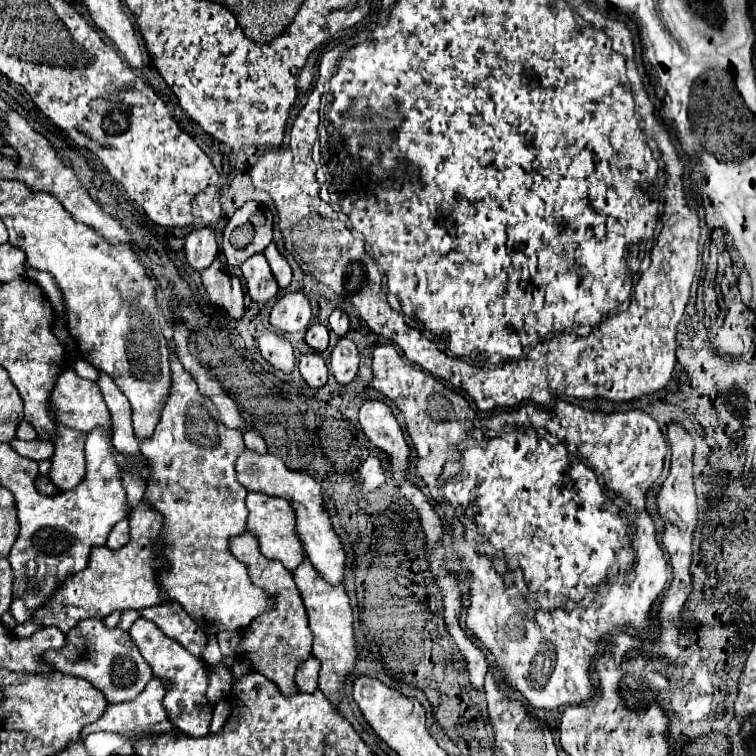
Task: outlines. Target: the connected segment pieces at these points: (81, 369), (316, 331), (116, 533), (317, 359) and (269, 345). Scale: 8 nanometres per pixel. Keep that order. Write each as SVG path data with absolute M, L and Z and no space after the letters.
M77 358L73 370L77 372L77 376L81 378L87 378L87 380L99 380L99 370L95 370L89 362L85 362L83 358Z
M313 324L307 334L305 334L305 342L311 350L315 352L323 352L327 350L327 344L329 344L329 334L327 334L327 328L323 324Z
M125 518L125 520L121 520L113 526L113 530L109 534L109 540L107 540L107 546L111 550L117 550L117 548L125 546L127 542L129 542L129 520Z
M301 354L299 356L299 372L309 388L323 388L327 382L327 366L319 354Z
M263 332L259 336L261 356L283 374L291 374L295 368L295 354L289 340L277 332Z

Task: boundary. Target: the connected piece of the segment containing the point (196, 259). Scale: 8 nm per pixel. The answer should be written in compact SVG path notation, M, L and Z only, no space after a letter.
M211 228L195 230L185 240L185 258L195 272L203 272L217 256L217 240Z

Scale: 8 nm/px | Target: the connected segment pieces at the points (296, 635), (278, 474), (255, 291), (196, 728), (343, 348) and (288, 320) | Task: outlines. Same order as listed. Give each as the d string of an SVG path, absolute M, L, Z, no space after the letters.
M241 534L229 540L231 554L247 566L249 580L273 596L275 604L269 612L259 614L247 628L243 628L243 640L237 648L237 660L251 662L251 666L267 676L271 682L279 686L279 690L285 696L291 696L297 692L295 686L295 670L301 662L305 662L311 656L311 640L313 634L307 626L307 614L303 610L303 600L299 590L293 586L291 572L279 562L279 560L267 560L259 552L257 538L253 534Z
M247 446L239 454L235 462L235 472L237 480L247 488L247 490L257 490L269 496L279 496L285 498L293 510L295 510L295 534L299 536L303 550L307 552L309 562L323 574L323 578L331 584L341 584L343 582L343 562L345 562L345 552L341 546L341 540L331 528L329 514L323 508L323 494L321 486L307 476L305 472L289 470L277 456L273 454L257 454L255 450L249 450Z
M255 254L255 258L249 258L247 262L243 262L241 272L243 272L247 292L253 302L265 304L277 296L279 286L275 282L263 254Z
M139 618L131 630L131 638L139 646L143 658L153 670L153 676L165 684L165 698L163 706L171 720L171 724L187 736L207 736L211 718L213 718L213 704L207 700L207 686L209 686L209 668L203 660L195 658L187 652L179 642L167 638L151 620Z
M341 338L331 352L331 370L339 384L349 384L359 368L359 352L355 342Z
M287 292L283 294L269 316L269 322L279 332L291 334L291 332L305 332L309 328L311 320L311 306L303 292Z

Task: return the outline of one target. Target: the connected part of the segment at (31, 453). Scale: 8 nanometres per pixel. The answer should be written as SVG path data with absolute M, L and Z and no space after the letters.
M13 438L9 444L11 444L13 450L17 450L17 454L33 458L33 460L49 460L51 454L53 454L53 442L51 440L35 438L31 442L25 442L25 440Z

